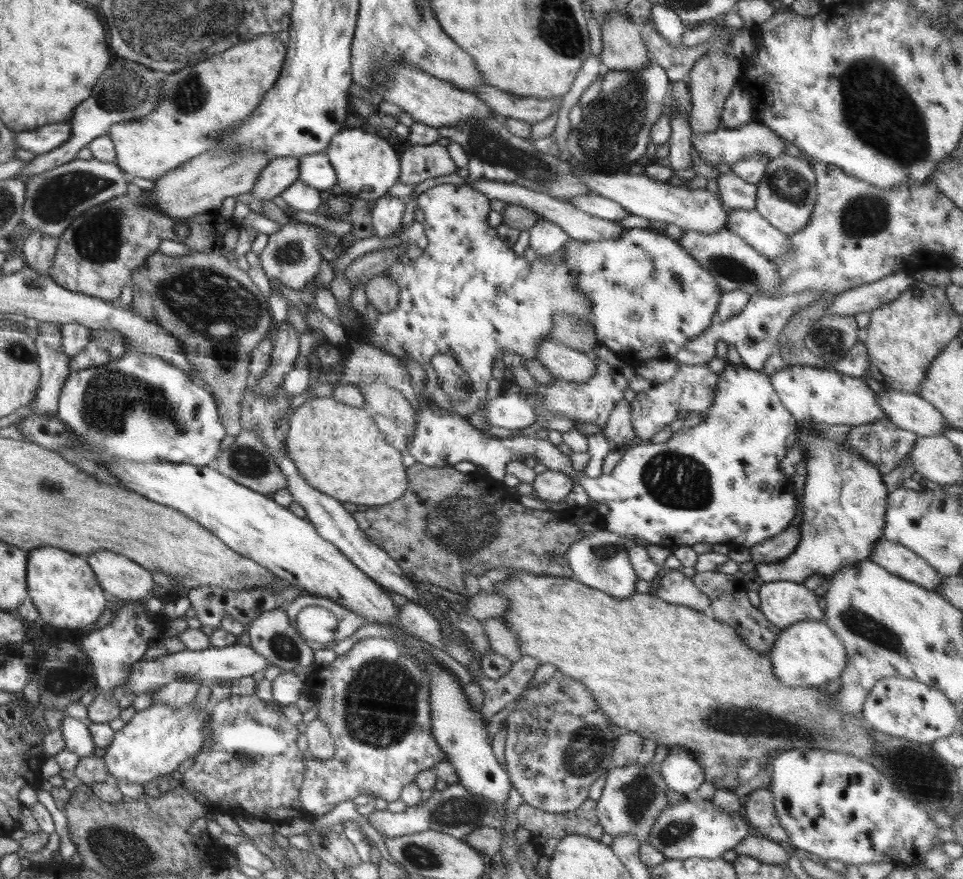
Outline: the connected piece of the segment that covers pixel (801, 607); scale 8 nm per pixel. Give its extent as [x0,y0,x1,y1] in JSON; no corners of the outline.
[759,581,824,630]

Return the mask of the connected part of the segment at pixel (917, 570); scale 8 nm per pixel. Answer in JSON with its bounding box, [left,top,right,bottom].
[869,538,944,591]

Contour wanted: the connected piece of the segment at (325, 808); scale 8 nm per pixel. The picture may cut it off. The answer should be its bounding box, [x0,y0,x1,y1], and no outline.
[299,638,446,817]

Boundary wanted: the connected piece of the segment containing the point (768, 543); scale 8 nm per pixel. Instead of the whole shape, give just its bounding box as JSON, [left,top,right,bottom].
[750,524,800,565]

